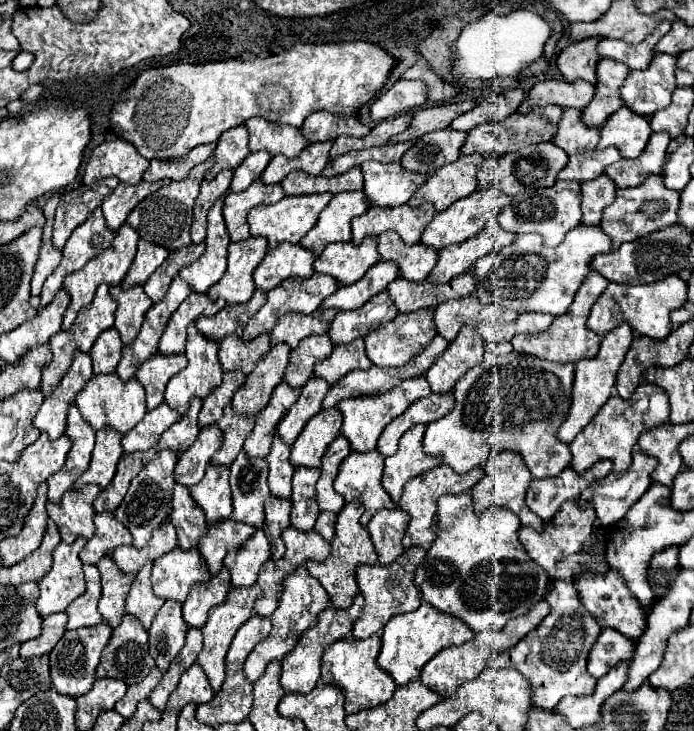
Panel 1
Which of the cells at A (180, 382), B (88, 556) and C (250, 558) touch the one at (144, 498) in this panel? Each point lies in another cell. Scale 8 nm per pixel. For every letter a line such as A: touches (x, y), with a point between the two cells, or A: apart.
A: apart
B: touches (125, 526)
C: apart

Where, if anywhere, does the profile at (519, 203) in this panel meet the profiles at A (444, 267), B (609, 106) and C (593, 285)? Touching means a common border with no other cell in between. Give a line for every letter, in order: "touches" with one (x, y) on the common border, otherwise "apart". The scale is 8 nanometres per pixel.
A: touches (507, 229)
B: apart
C: apart

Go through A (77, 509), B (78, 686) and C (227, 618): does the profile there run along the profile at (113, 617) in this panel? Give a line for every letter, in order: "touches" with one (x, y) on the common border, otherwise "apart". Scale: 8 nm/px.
A: apart
B: touches (108, 623)
C: apart

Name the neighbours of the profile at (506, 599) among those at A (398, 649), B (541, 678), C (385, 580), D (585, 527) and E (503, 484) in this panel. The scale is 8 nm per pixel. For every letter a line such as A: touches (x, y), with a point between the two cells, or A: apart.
A: touches (449, 614)
B: touches (548, 584)
C: touches (415, 573)
D: touches (528, 554)
E: touches (491, 505)

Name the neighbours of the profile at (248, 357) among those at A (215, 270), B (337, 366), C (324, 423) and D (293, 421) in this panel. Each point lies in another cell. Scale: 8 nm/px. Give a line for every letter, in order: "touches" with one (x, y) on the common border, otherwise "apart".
A: apart
B: apart
C: apart
D: apart

